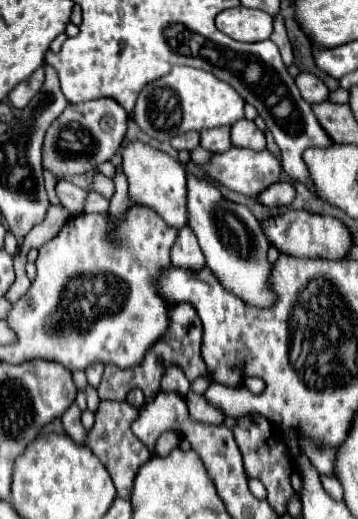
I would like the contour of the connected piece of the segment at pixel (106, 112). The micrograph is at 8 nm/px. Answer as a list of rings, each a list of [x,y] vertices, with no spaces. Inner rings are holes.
[[[98,98],[92,102],[82,102],[76,106],[68,106],[48,128],[42,148],[42,164],[52,170],[56,180],[66,174],[82,174],[88,170],[96,170],[96,166],[104,160],[110,160],[112,154],[120,148],[126,134],[128,116],[126,110],[114,98]]]

